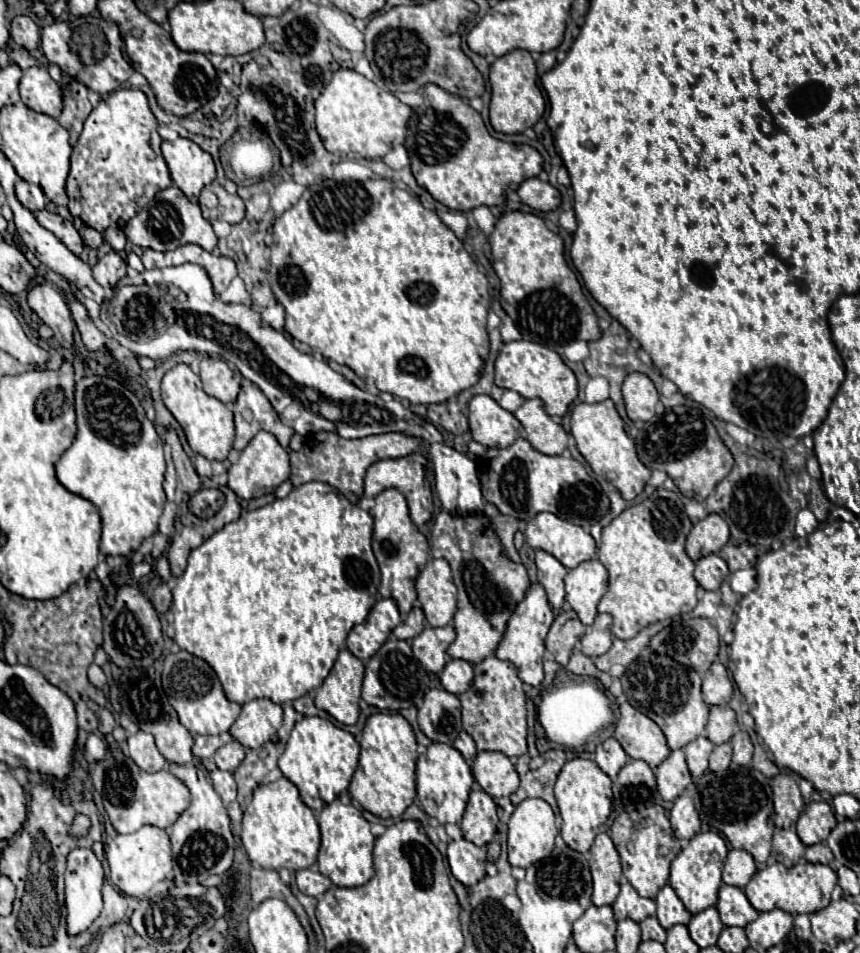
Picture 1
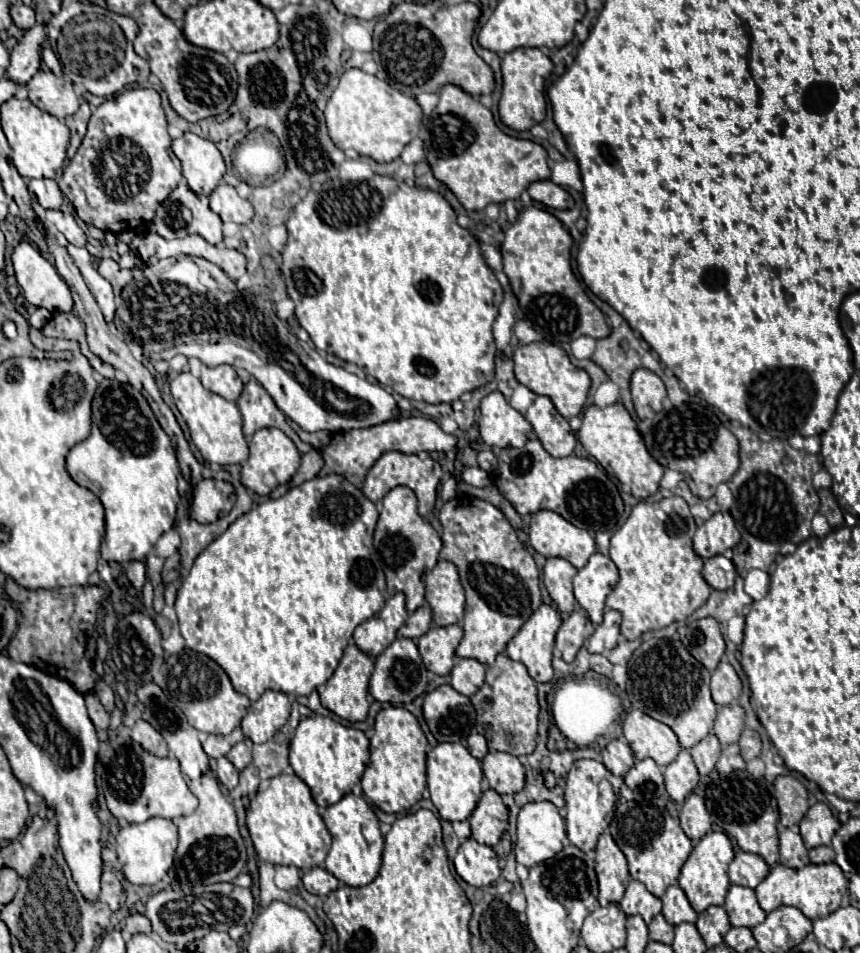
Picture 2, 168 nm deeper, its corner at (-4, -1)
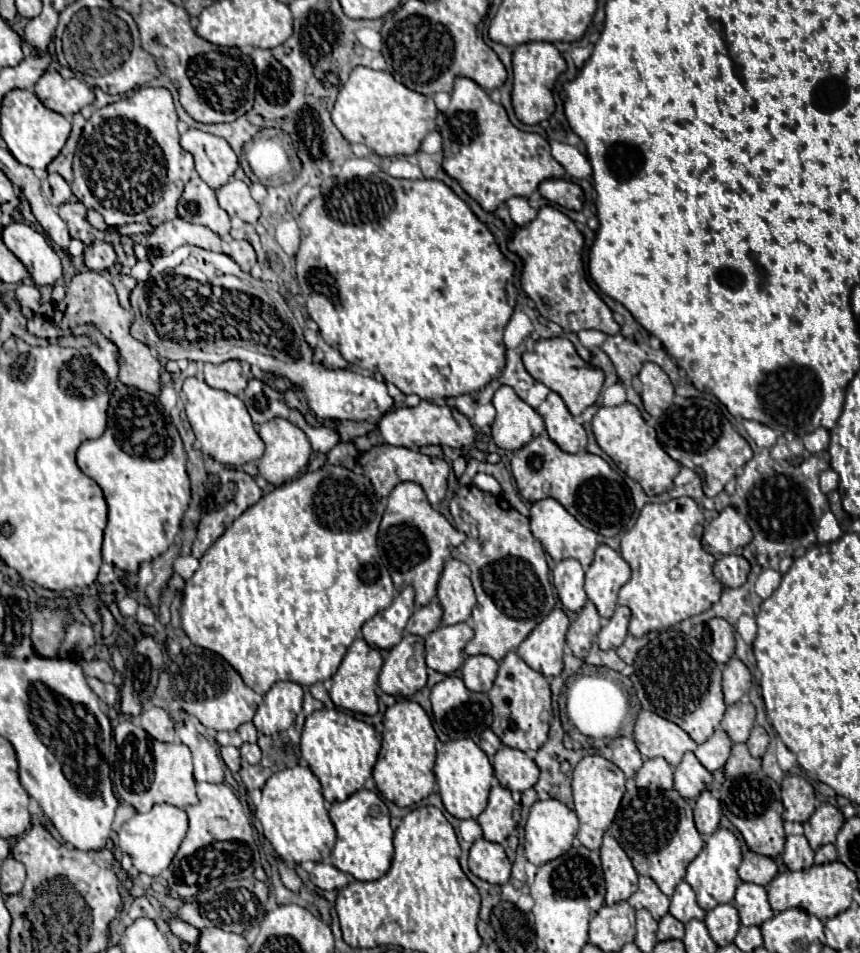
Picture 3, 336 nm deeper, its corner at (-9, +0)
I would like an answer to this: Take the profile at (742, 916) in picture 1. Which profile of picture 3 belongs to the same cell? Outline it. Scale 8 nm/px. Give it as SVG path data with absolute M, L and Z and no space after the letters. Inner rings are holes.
M740 882L738 884L734 906L740 912L740 922L744 926L760 926L768 918L774 916L772 908L768 904L766 888L764 886L756 886L752 882Z

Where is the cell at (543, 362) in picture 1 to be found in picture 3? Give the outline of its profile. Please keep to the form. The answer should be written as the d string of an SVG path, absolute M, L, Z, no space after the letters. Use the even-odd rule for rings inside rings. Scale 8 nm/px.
M548 338L548 340L538 340L532 350L526 350L524 356L524 366L526 370L542 384L546 384L552 392L560 394L572 416L580 416L588 406L592 406L602 390L604 384L604 372L588 362L584 362L574 344L568 338Z

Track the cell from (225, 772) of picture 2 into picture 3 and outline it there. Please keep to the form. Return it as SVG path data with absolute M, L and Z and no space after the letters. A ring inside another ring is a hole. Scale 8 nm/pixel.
M222 746L220 756L224 758L224 762L232 770L232 774L236 774L240 770L240 750L236 746Z

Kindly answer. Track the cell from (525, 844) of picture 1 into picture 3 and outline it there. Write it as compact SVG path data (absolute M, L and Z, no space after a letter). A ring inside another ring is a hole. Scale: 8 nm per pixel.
M554 798L536 802L530 808L530 816L526 822L526 838L524 838L526 858L536 866L542 866L542 864L558 858L560 854L564 854L572 848L576 832L578 832L578 816L574 810L570 810L566 804L562 804L560 800L554 800Z

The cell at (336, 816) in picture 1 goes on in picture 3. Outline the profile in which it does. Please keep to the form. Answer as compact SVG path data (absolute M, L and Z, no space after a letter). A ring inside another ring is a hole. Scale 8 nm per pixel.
M362 788L348 796L344 802L334 802L330 806L330 820L338 832L338 840L332 850L332 864L338 870L352 874L362 882L378 880L388 872L394 856L390 812L376 792Z

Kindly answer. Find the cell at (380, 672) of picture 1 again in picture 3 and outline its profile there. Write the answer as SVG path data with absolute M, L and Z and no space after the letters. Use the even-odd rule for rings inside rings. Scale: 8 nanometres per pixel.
M406 634L400 644L390 648L390 654L380 670L380 688L398 700L410 698L426 686L424 658L424 638Z

